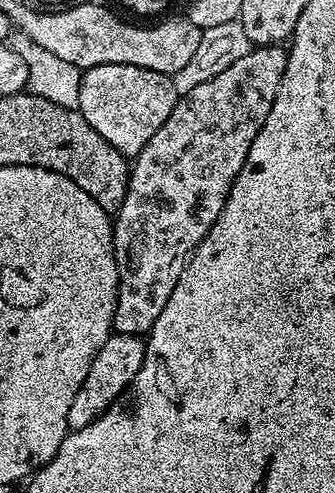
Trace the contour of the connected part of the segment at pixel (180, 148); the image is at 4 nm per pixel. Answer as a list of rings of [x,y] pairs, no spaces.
[[[252,47],[251,52],[231,66],[225,66],[215,77],[178,97],[173,114],[165,118],[161,130],[157,130],[134,157],[127,177],[127,193],[123,205],[114,213],[111,229],[119,275],[115,332],[143,336],[150,332],[153,322],[157,322],[157,314],[165,310],[165,302],[169,302],[169,294],[173,294],[181,270],[195,253],[195,247],[207,237],[213,222],[217,222],[229,198],[229,190],[237,174],[241,174],[241,166],[245,166],[253,138],[257,138],[257,130],[261,130],[265,118],[269,118],[269,109],[273,106],[273,98],[277,98],[277,86],[281,86],[286,65],[286,47]]]

